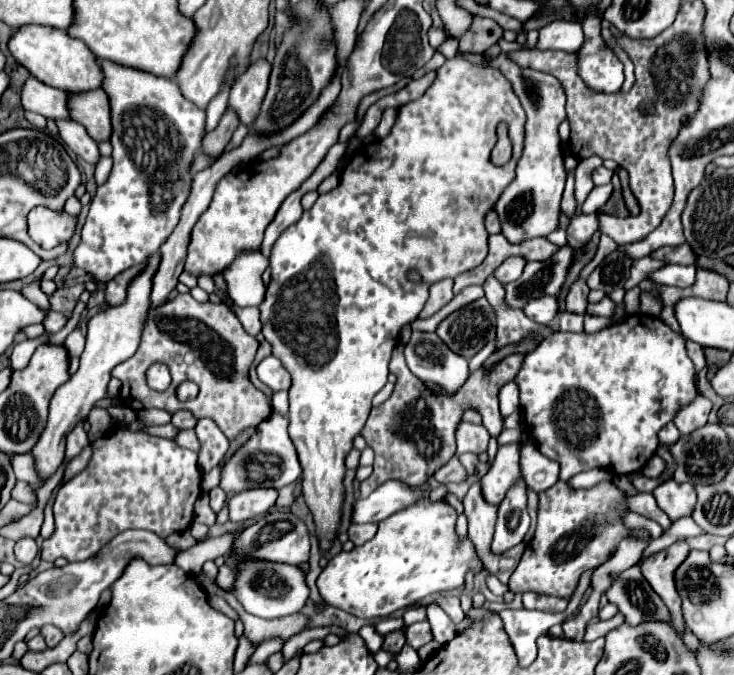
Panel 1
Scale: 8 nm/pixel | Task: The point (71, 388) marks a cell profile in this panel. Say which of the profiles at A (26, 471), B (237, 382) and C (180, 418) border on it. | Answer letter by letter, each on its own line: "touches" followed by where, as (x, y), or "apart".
A: touches (35, 466)
B: touches (138, 345)
C: apart

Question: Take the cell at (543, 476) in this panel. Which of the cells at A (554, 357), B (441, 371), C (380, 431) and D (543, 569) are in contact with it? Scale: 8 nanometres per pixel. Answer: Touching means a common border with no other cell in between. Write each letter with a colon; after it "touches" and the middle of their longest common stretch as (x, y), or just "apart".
A: touches (548, 457)
B: apart
C: apart
D: touches (549, 487)

